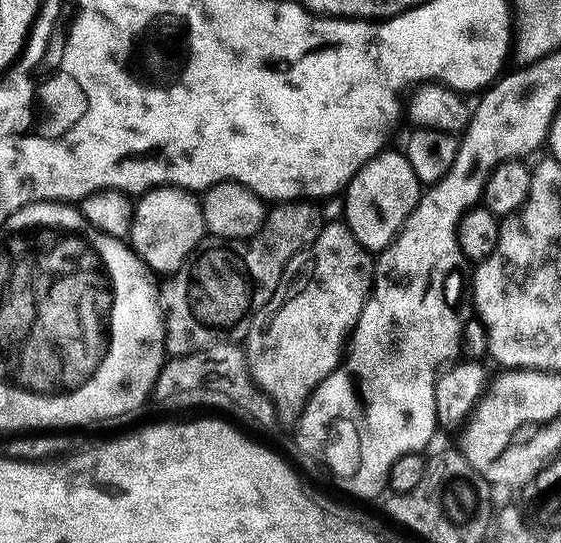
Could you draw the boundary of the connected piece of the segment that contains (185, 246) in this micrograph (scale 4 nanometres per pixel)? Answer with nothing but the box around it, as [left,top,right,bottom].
[129,187,204,276]

